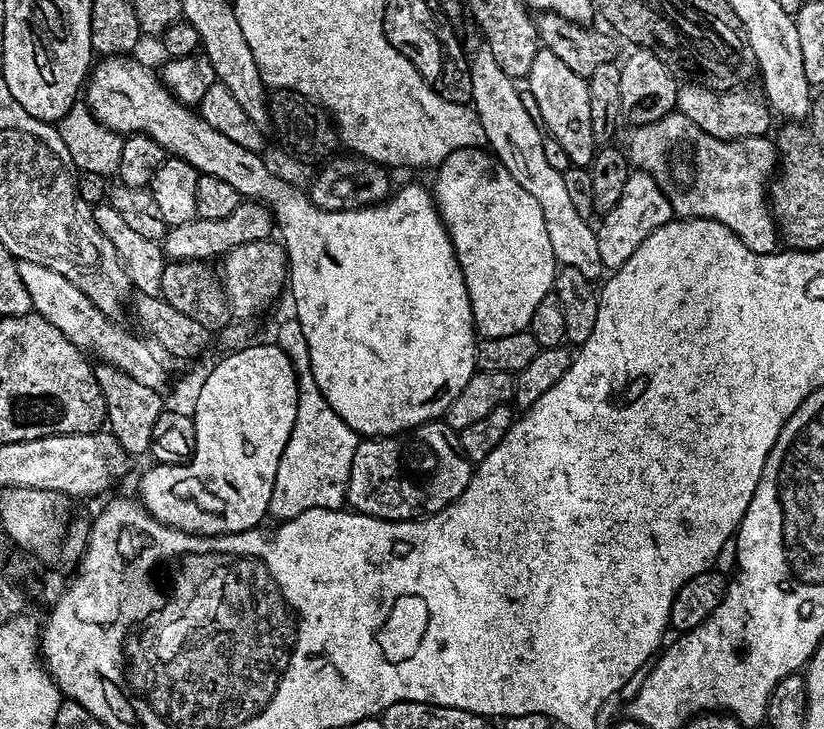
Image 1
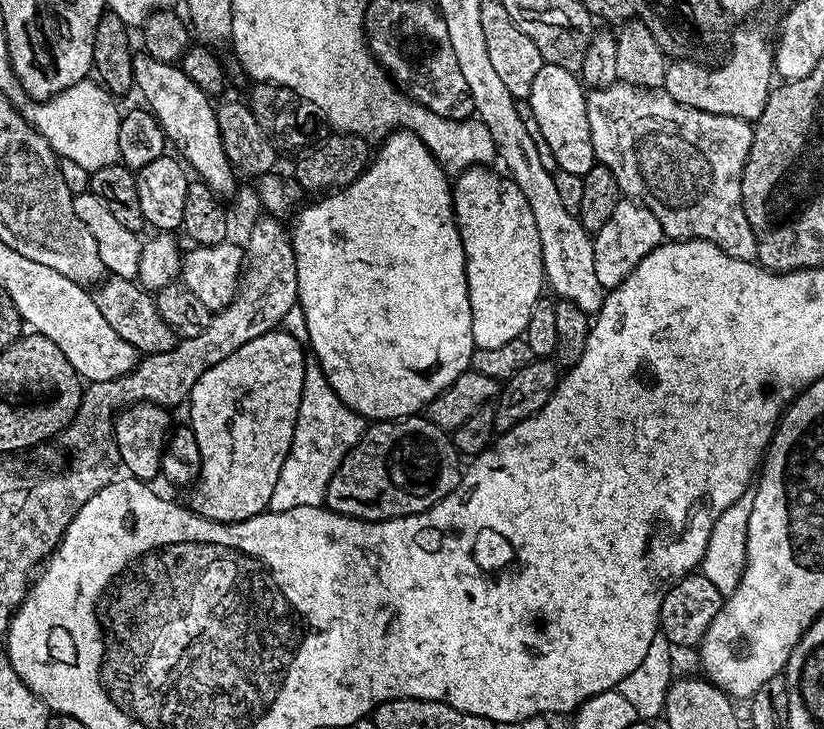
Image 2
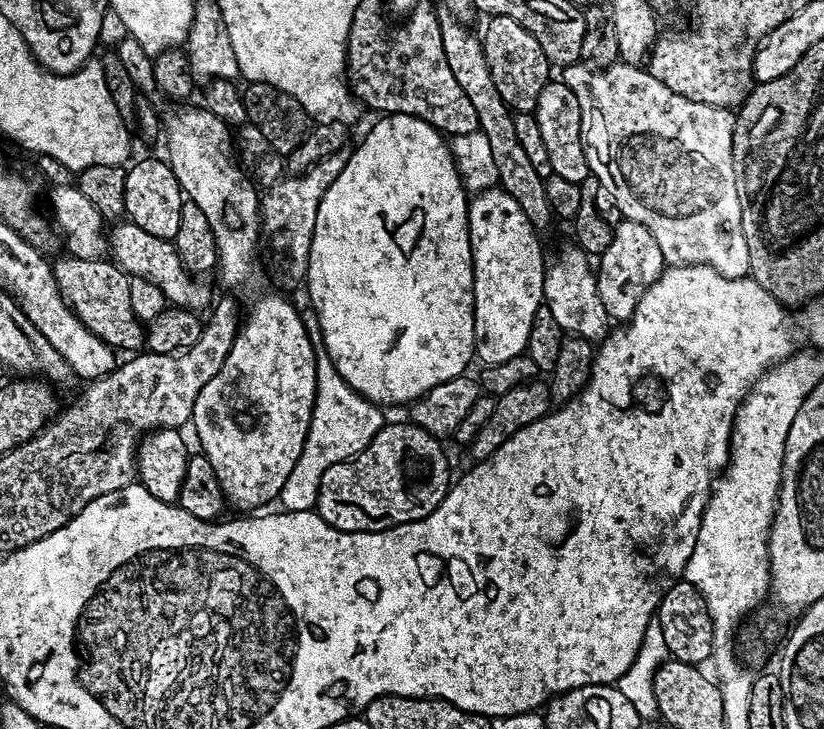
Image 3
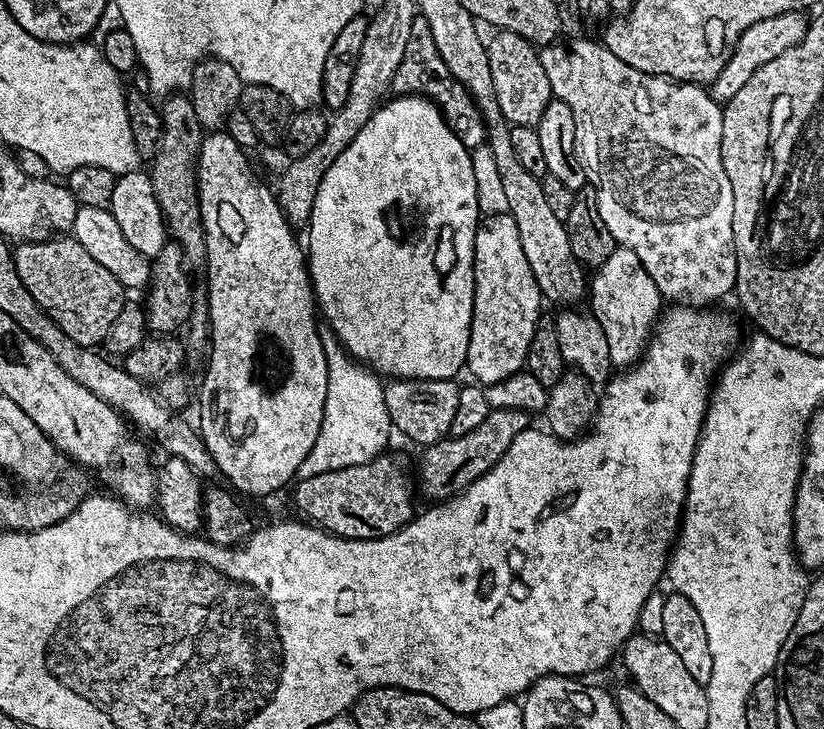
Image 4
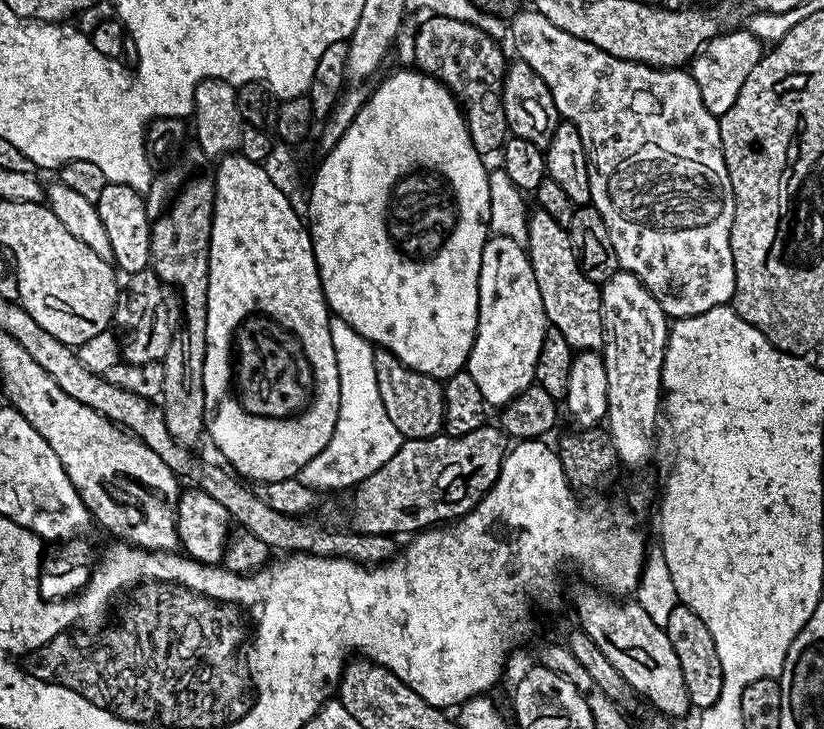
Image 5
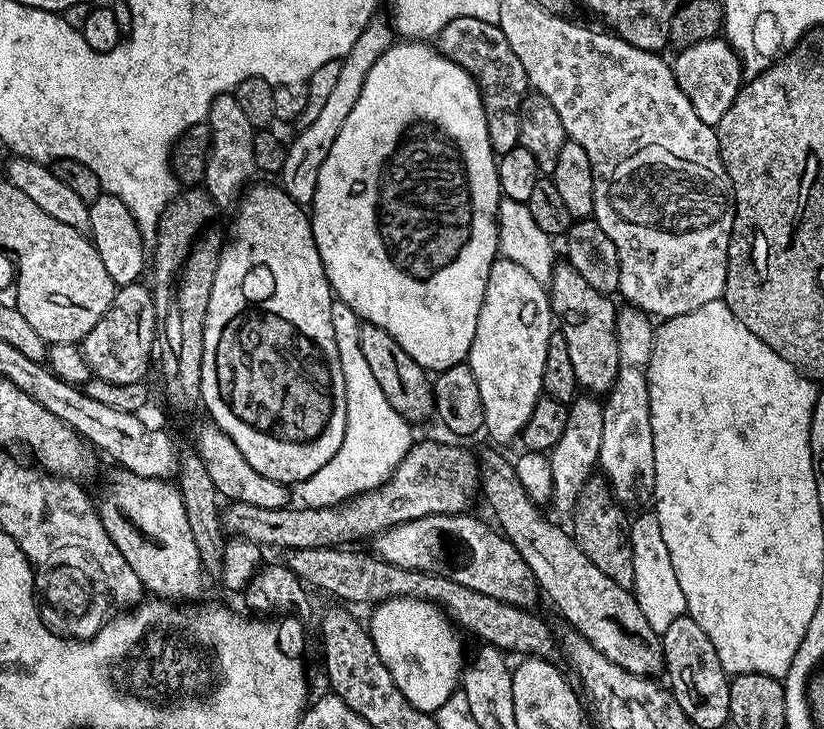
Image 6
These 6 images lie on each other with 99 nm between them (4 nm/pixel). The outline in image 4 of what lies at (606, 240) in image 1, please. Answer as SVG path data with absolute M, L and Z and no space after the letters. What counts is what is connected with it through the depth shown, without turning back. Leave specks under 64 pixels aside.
M616 246L613 252L595 269L596 277L590 280L590 315L602 326L606 334L606 346L610 346L613 365L631 366L640 359L652 334L652 329L661 315L662 297L654 278L642 266L638 254L627 246Z

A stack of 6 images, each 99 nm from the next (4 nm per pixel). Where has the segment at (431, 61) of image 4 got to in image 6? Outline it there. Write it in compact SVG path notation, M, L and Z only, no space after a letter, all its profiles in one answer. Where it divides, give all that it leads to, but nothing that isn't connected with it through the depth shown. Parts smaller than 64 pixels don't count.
M473 16L454 18L454 22L446 22L446 26L442 26L434 44L442 55L465 68L475 78L486 110L486 126L490 130L493 152L501 157L517 148L523 102L529 95L530 85L522 62L518 62L518 54L510 50L510 42L506 42L506 34L502 34L499 24L482 22Z

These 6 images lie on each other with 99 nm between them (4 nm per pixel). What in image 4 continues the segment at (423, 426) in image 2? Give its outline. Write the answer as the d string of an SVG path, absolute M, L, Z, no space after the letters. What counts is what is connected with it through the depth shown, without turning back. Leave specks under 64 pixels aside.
M381 454L365 464L339 468L314 478L297 479L291 491L297 510L304 515L301 517L347 540L373 540L404 527L414 518L414 476L408 473L402 457L388 455Z

